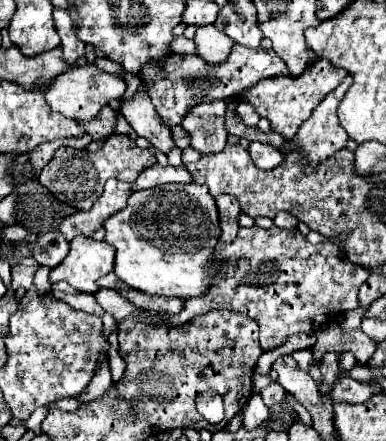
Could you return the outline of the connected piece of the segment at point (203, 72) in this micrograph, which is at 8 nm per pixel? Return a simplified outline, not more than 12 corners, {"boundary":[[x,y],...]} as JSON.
{"boundary":[[234,44],[224,64],[172,54],[148,82],[166,126],[288,74],[274,50]]}

